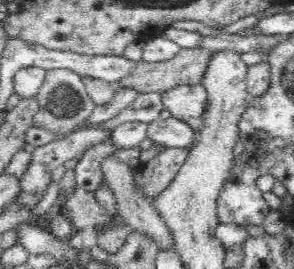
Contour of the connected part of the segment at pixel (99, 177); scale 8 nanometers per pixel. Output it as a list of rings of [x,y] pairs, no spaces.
[[[110,137],[107,141],[85,151],[74,169],[76,185],[82,187],[90,195],[99,190],[99,187],[103,184],[103,174],[99,162],[107,154],[112,154],[115,151],[117,149],[114,148]]]

